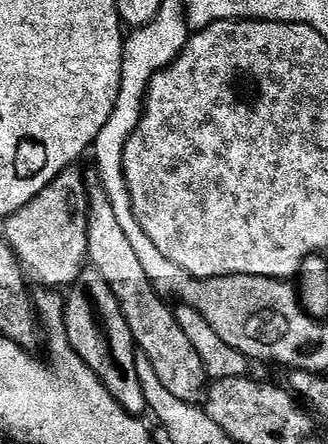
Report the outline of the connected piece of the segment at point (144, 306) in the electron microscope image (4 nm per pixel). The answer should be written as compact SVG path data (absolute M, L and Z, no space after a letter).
M97 170L85 172L86 192L90 194L88 209L88 259L94 268L104 277L108 289L112 289L116 301L120 301L120 313L124 313L124 321L128 321L128 329L132 329L135 348L141 355L152 361L161 384L169 393L181 401L197 404L203 398L208 387L204 361L196 353L192 341L180 329L180 321L176 321L174 307L148 281L148 273L139 261L124 229L116 222L116 213L112 210L112 201L108 201L108 193L102 188Z

